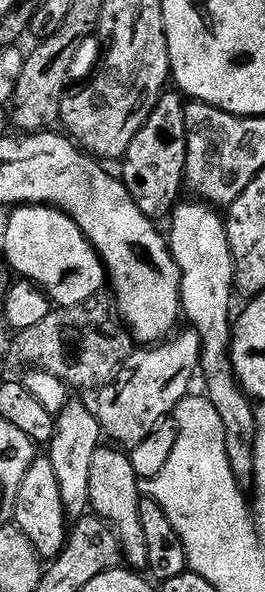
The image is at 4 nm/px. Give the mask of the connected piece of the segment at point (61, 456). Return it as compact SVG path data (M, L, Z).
M68 401L55 420L55 437L49 444L49 458L57 473L57 485L61 485L61 501L67 507L71 517L88 514L89 469L93 466L93 453L104 438L103 426L100 425L96 412L83 403Z

